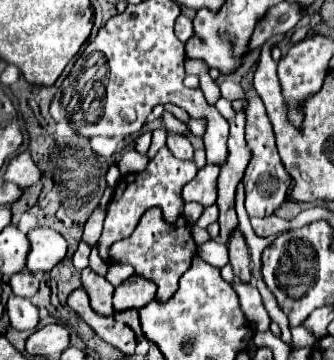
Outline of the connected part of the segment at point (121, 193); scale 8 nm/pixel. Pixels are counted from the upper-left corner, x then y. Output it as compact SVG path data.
M161 148L157 152L157 156L147 164L147 168L139 174L127 174L123 176L117 186L115 186L115 192L113 192L113 198L111 198L111 204L107 208L107 218L105 218L105 226L103 226L103 234L99 238L99 254L101 258L105 260L107 264L111 264L109 260L109 246L121 238L127 238L139 218L143 216L143 212L147 208L153 208L153 206L159 206L163 210L163 216L167 216L167 220L175 222L181 212L183 212L183 200L179 200L179 190L191 182L197 174L197 168L191 160L175 160L171 156L171 152L167 148Z

